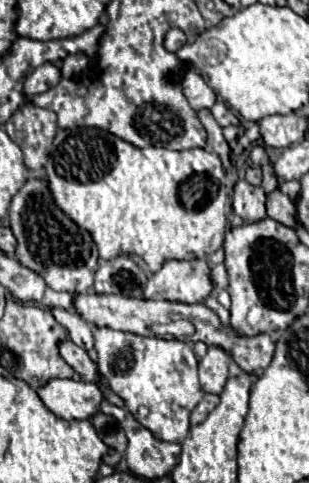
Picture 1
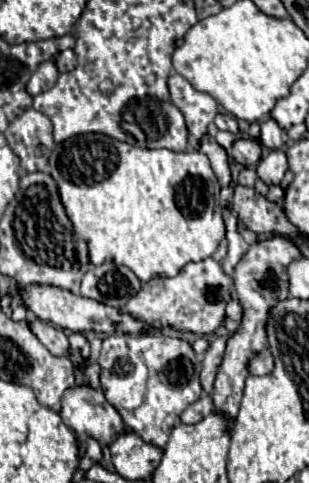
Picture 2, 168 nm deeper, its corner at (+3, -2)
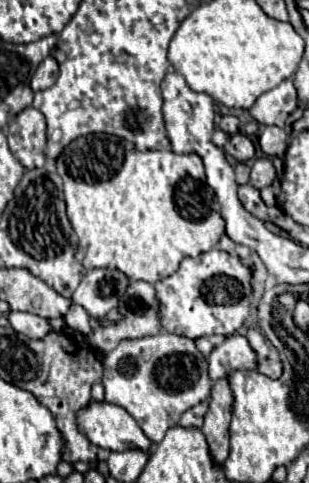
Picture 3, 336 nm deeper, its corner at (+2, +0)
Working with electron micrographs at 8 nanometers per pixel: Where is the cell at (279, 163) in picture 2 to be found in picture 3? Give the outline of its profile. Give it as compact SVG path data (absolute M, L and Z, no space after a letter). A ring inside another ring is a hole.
M257 158L253 168L251 168L251 180L249 184L255 188L265 188L275 180L275 166L271 162L271 158Z

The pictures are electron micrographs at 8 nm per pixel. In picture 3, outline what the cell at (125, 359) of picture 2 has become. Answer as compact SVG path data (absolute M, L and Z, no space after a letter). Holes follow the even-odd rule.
M169 332L121 340L115 350L103 356L103 386L105 386L105 402L125 408L153 444L159 444L165 432L179 422L181 414L191 406L207 400L211 392L211 380L207 376L205 356L195 348L195 342L191 338L183 338Z

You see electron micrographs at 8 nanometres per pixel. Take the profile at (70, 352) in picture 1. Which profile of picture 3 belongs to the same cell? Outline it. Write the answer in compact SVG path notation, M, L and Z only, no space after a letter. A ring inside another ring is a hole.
M9 312L9 322L17 332L21 332L29 338L37 338L37 340L41 340L49 332L53 332L49 320L29 314L29 312Z

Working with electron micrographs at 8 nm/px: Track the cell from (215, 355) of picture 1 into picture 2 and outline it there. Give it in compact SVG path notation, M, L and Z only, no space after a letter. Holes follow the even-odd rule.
M222 334L222 336L218 336L216 340L212 340L210 346L208 346L208 350L206 350L206 356L204 356L204 362L202 362L200 380L202 380L202 388L204 388L208 394L212 392L212 384L214 384L218 366L220 366L222 356L224 356L226 342L228 342L228 334Z

